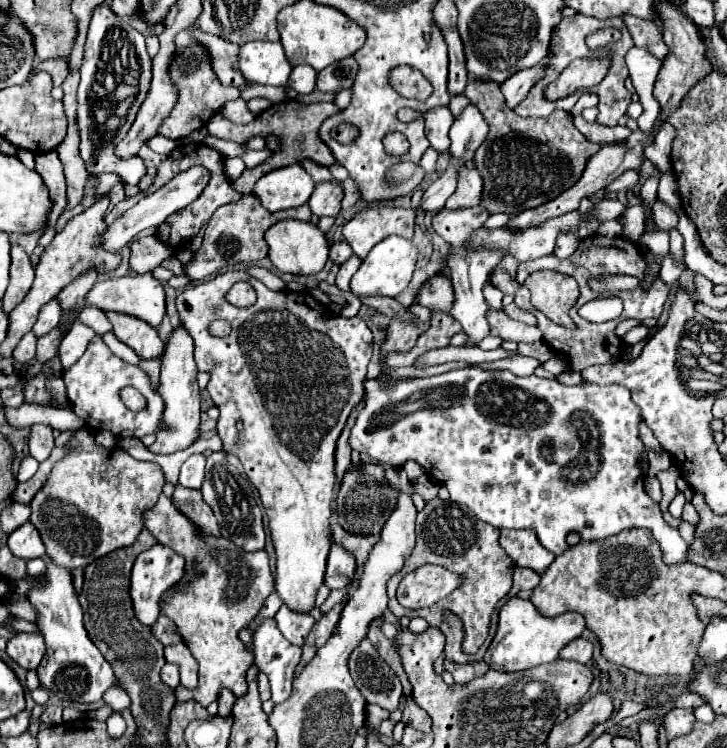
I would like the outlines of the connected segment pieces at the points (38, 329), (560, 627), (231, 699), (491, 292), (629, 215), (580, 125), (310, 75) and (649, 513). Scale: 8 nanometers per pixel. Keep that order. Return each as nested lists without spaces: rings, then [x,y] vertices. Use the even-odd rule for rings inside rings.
[[[53,297],[47,305],[41,307],[39,311],[39,317],[37,317],[37,323],[33,325],[33,331],[37,337],[49,333],[61,319],[61,305],[59,305],[59,299]]]
[[[513,597],[501,607],[497,633],[495,633],[495,639],[491,641],[483,661],[491,669],[497,669],[497,671],[531,669],[535,665],[555,661],[561,647],[565,647],[571,639],[579,637],[583,629],[585,629],[585,619],[579,613],[563,613],[555,619],[543,617],[537,613],[537,609],[531,605],[531,601]]]
[[[227,689],[225,691],[221,691],[221,695],[219,695],[219,713],[217,715],[221,715],[221,717],[229,717],[231,715],[231,709],[233,709],[233,705],[235,705],[235,695],[233,693],[229,693]]]
[[[487,283],[487,285],[483,287],[483,295],[485,295],[485,301],[489,303],[489,307],[493,307],[493,309],[503,309],[503,305],[501,305],[503,293],[501,293],[497,287],[493,287],[491,283]]]
[[[637,204],[628,207],[624,215],[623,233],[622,236],[629,242],[638,244],[641,235],[645,229],[644,207]]]
[[[579,115],[579,117],[573,118],[574,125],[593,143],[599,143],[599,145],[605,145],[605,143],[619,143],[623,139],[627,139],[631,135],[631,129],[627,127],[621,127],[621,125],[615,125],[615,127],[607,127],[607,125],[601,125],[601,123],[587,123],[587,121]]]
[[[299,65],[299,67],[293,67],[287,85],[295,89],[299,95],[305,95],[315,89],[315,79],[317,79],[317,71],[313,67]]]
[[[473,367],[473,369],[459,369],[459,371],[441,373],[435,377],[405,381],[405,383],[399,383],[395,387],[379,385],[377,381],[365,381],[365,391],[367,391],[367,405],[359,413],[359,417],[351,429],[349,447],[353,451],[359,451],[361,455],[367,455],[375,461],[383,461],[391,467],[403,467],[409,459],[417,461],[425,473],[439,479],[439,483],[443,483],[449,489],[453,501],[465,503],[481,521],[485,521],[497,529],[499,527],[535,529],[541,545],[555,555],[561,555],[566,550],[566,535],[569,531],[577,531],[583,541],[599,541],[599,539],[611,537],[615,533],[621,533],[625,529],[647,527],[653,531],[653,537],[660,545],[663,561],[666,564],[674,565],[689,561],[687,559],[689,543],[683,540],[678,529],[669,527],[663,521],[659,505],[655,501],[651,501],[651,497],[643,489],[645,477],[643,477],[643,469],[639,469],[639,449],[645,447],[643,441],[639,439],[639,425],[643,421],[643,415],[641,415],[641,409],[631,401],[631,393],[627,393],[627,387],[623,387],[623,385],[589,385],[589,381],[583,381],[579,385],[563,385],[557,379],[541,379],[535,375],[517,377],[511,371],[485,371],[485,369]],[[575,413],[579,413],[579,417],[583,417],[583,439],[581,439],[579,427],[575,425],[575,417],[577,417]]]

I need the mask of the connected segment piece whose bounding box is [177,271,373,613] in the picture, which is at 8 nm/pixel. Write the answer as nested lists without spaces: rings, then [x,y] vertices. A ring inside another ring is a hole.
[[[227,271],[197,287],[185,289],[177,297],[177,311],[183,327],[195,341],[198,371],[211,375],[207,391],[221,413],[217,431],[223,439],[223,449],[239,457],[247,477],[257,487],[269,517],[269,531],[277,553],[275,591],[289,609],[309,613],[315,607],[317,591],[323,585],[327,553],[333,543],[329,517],[333,513],[331,499],[335,495],[335,443],[351,409],[363,397],[363,381],[373,351],[373,333],[363,319],[335,315],[307,291],[271,291],[247,271]],[[237,281],[247,281],[257,289],[257,303],[253,307],[237,309],[227,301],[225,295]],[[285,295],[287,301],[283,311]],[[215,319],[231,323],[231,333],[227,337],[213,337],[209,333],[209,325]],[[283,331],[285,337],[289,337],[289,353],[283,353]],[[239,421],[243,423],[243,431],[237,431]]]

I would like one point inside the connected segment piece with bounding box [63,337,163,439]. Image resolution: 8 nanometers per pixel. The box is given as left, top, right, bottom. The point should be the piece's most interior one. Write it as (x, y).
(93, 384)

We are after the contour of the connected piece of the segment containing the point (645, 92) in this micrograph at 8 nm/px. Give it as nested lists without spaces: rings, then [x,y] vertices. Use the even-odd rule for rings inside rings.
[[[631,47],[629,53],[625,55],[625,61],[629,67],[629,75],[633,79],[633,87],[643,105],[643,113],[637,119],[639,129],[651,131],[653,121],[659,115],[659,103],[653,97],[653,85],[655,85],[657,73],[661,69],[661,63],[649,51],[639,49],[639,47]]]

